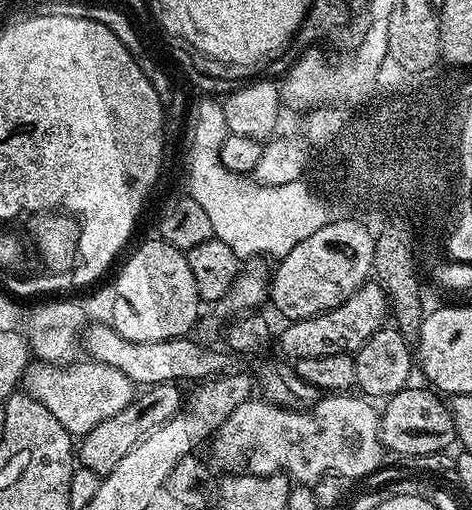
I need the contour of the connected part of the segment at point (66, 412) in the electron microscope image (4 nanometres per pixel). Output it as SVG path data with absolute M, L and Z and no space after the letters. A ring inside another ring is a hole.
M87 359L86 364L63 362L48 364L31 362L26 365L26 372L20 381L21 387L40 406L48 406L56 422L70 432L71 437L81 438L92 430L92 426L100 426L104 418L112 418L112 414L120 414L124 406L128 406L136 398L136 385L120 370L113 366L104 366L100 362Z

